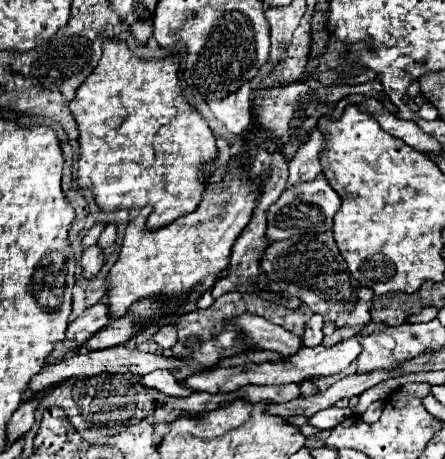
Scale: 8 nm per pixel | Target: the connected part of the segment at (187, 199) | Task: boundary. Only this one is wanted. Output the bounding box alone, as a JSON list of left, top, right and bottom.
[70,40,218,230]

